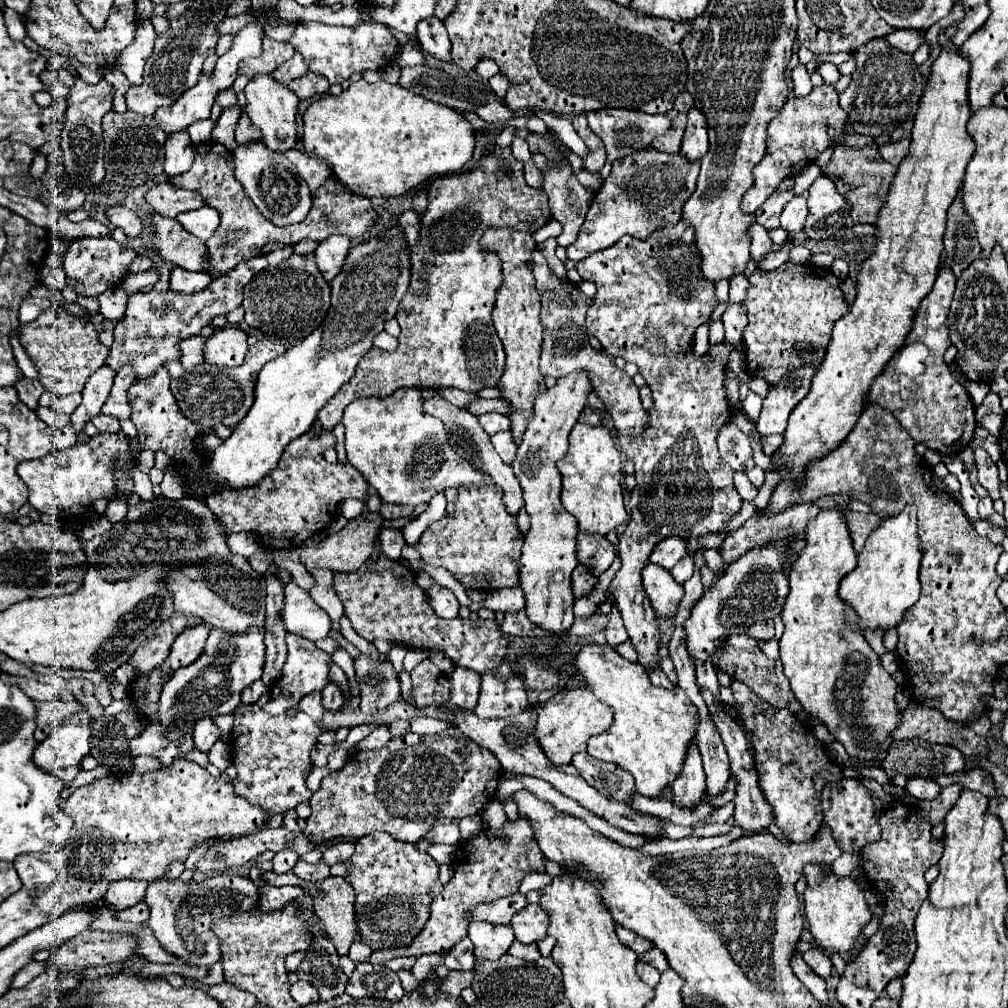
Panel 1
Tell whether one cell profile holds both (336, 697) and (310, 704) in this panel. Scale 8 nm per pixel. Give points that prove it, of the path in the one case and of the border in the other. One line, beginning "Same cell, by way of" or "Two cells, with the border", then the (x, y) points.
Two cells, with the border (321, 691), (321, 707), (324, 708), (325, 711)

